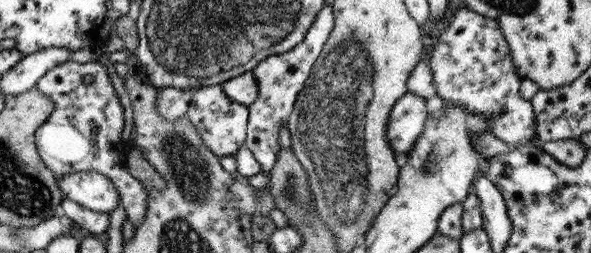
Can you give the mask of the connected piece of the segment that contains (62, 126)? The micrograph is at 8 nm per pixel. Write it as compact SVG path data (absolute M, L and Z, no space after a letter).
M71 60L50 69L36 86L44 96L54 100L54 111L35 134L36 147L42 161L56 177L80 171L96 171L108 177L119 193L128 221L134 229L138 229L146 219L148 190L122 163L122 151L128 149L128 145L134 145L132 142L122 143L124 107L120 104L118 92L114 90L105 64L98 61L80 64Z

